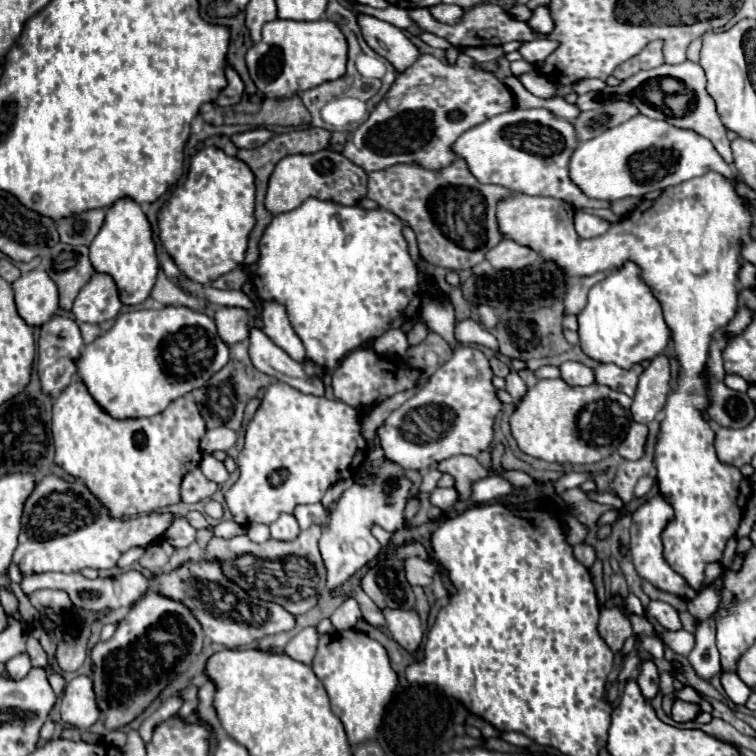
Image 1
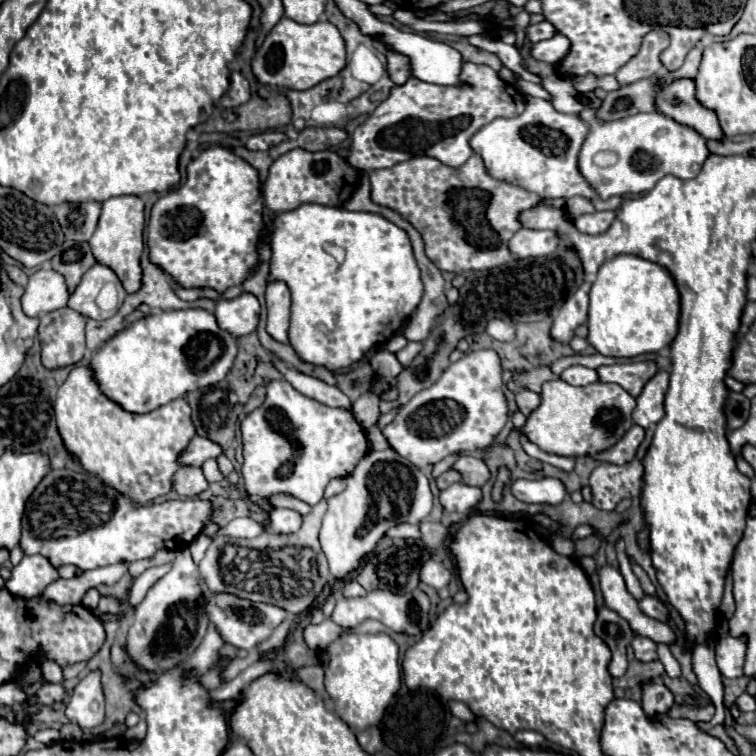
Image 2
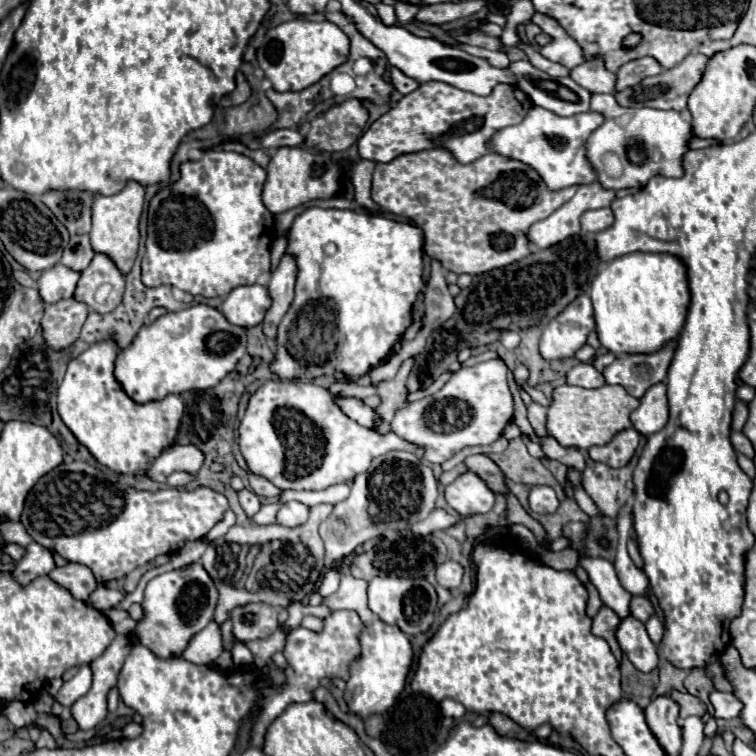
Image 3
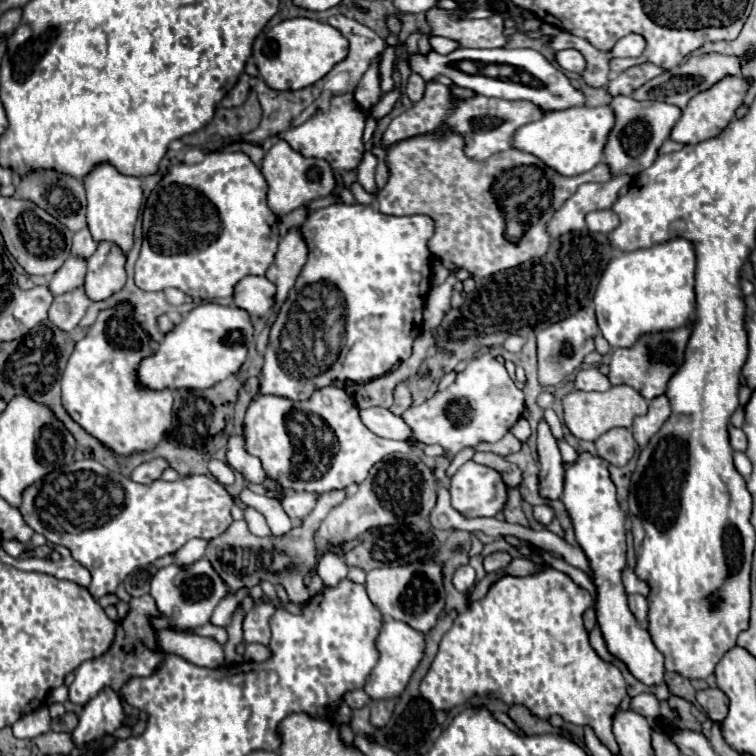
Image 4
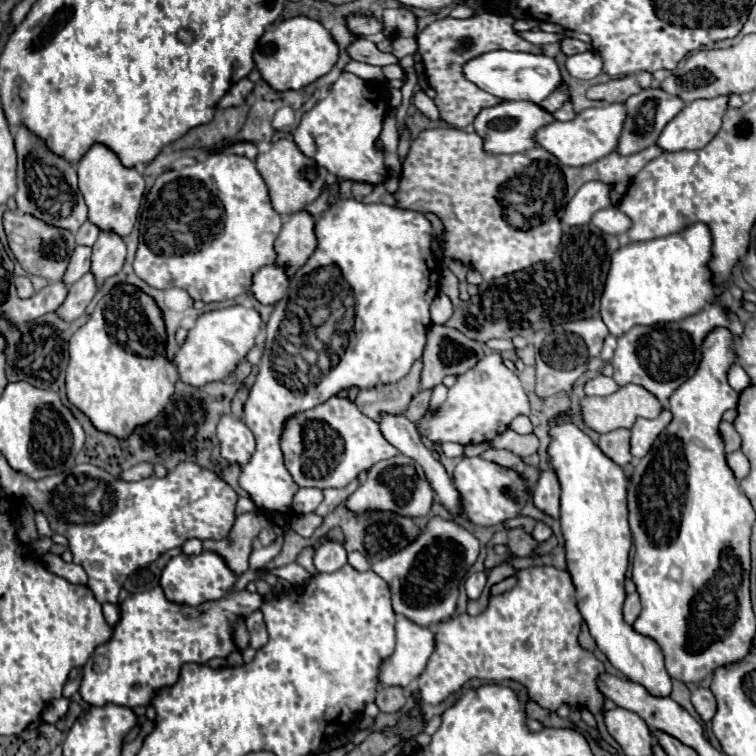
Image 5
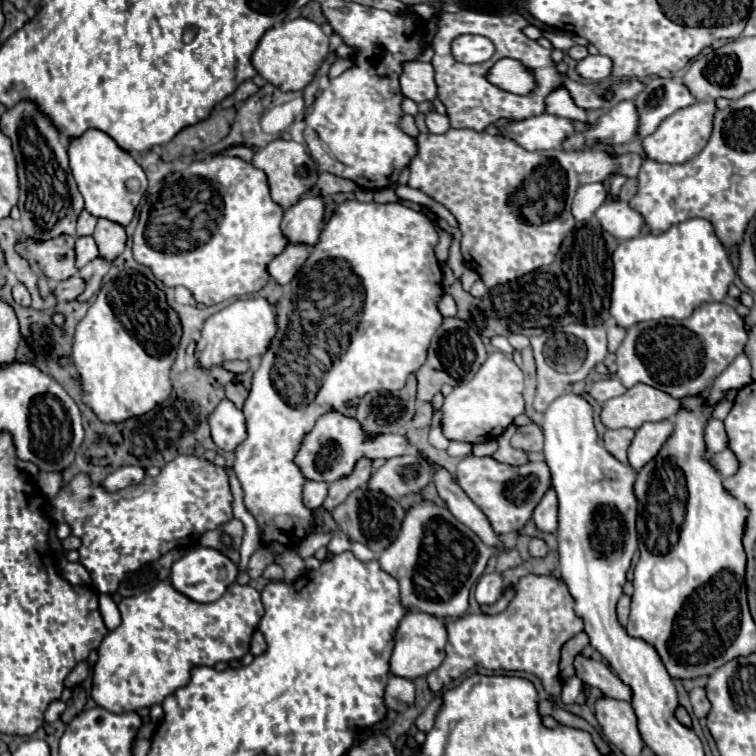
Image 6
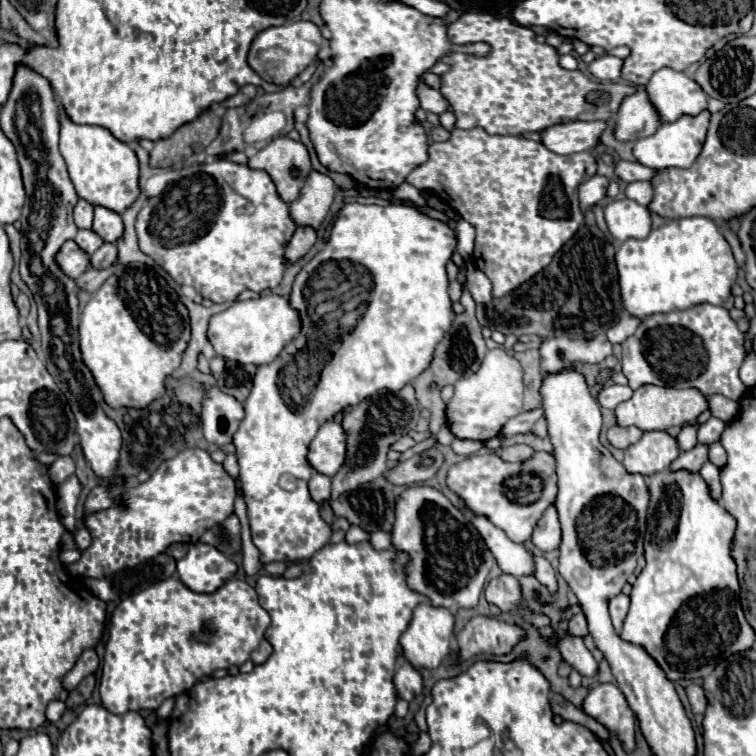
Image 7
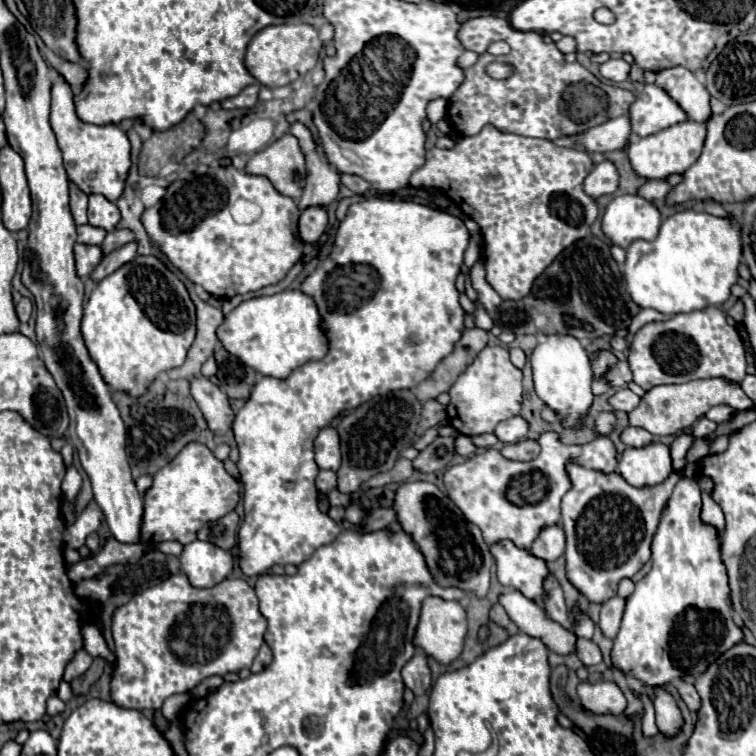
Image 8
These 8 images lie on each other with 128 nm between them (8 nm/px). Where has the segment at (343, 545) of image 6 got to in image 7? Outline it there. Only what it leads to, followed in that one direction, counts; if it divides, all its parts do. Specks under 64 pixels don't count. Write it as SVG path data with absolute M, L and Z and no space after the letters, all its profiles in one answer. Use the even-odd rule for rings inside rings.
M350 526L350 530L346 532L346 542L348 544L358 544L358 542L364 542L368 540L370 534L364 532L364 528L356 528L356 526Z

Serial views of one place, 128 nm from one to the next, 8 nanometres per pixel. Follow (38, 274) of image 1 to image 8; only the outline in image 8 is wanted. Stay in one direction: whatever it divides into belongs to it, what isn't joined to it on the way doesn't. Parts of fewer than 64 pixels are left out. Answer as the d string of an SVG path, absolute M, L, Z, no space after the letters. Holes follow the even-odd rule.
M90 224L78 226L76 232L78 232L78 242L82 242L82 244L102 244L102 240L106 236L104 228L96 228Z

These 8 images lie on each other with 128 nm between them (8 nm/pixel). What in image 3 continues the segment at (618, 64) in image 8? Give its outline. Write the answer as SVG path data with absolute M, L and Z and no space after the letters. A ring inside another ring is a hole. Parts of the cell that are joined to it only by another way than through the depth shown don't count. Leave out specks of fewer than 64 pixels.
M534 14L532 18L534 24L538 24L546 34L552 36L552 42L542 46L540 48L540 54L552 62L558 62L566 68L576 68L578 64L582 64L586 58L584 58L584 52L582 48L576 44L576 40L572 40L566 30L552 18L544 16L544 14Z

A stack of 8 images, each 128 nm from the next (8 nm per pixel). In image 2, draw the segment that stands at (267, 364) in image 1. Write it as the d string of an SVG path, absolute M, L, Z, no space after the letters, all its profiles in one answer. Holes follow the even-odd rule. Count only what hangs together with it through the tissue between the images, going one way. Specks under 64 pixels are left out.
M276 360L274 364L276 364L276 368L284 374L284 378L286 378L298 392L302 392L302 394L306 394L306 396L310 396L310 398L314 398L314 400L318 400L318 402L322 402L322 404L326 404L326 406L344 408L344 410L352 412L352 402L350 402L350 398L348 398L344 392L340 392L338 388L328 386L328 384L324 384L322 380L312 378L312 376L306 376L306 374L302 374L302 372L294 370L294 368L288 368L284 362L278 362L278 360Z

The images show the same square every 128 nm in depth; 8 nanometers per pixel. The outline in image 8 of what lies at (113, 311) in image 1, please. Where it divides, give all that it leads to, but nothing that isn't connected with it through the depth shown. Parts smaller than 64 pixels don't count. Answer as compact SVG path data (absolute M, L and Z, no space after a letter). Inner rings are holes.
M100 194L88 196L88 224L112 232L120 222L120 210L114 202Z

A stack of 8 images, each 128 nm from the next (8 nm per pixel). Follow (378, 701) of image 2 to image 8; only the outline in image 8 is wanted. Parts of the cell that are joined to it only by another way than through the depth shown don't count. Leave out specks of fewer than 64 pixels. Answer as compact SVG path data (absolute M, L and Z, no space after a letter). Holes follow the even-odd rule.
M428 596L422 604L422 614L420 614L420 624L414 636L414 644L422 648L428 656L434 656L440 664L450 664L456 660L464 648L464 638L466 638L466 610L462 608L460 602L456 600L442 600L438 596Z

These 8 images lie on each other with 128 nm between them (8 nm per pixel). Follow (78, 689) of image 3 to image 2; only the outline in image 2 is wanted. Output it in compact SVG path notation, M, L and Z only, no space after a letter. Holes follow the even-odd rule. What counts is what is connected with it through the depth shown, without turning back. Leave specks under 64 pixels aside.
M42 684L38 688L38 698L40 704L38 706L50 706L54 702L62 702L68 696L68 690L64 688L64 684Z

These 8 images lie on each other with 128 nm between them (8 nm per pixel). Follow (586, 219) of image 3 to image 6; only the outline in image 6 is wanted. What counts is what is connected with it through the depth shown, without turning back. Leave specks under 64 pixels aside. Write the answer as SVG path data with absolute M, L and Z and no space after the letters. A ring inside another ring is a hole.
M616 200L616 202L604 202L596 210L596 218L600 220L602 228L606 232L612 232L618 240L628 240L638 236L644 230L644 218L640 212L630 208L628 202Z

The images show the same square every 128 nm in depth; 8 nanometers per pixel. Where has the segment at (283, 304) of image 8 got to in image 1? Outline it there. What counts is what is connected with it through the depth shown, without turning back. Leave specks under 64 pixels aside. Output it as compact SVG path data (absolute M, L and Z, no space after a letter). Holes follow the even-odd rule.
M186 306L134 310L120 314L116 324L88 344L78 372L94 400L114 418L142 418L162 412L172 400L204 386L230 360L214 320Z

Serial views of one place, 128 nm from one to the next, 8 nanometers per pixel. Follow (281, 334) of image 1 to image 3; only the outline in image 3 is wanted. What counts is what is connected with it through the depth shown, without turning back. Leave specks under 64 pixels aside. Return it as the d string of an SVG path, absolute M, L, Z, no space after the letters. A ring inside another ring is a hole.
M284 254L268 282L272 306L268 308L266 318L262 322L266 338L276 336L276 328L278 328L282 316L286 314L286 310L290 308L290 302L294 298L294 282L296 282L296 260L292 260L292 256L288 256L288 254Z

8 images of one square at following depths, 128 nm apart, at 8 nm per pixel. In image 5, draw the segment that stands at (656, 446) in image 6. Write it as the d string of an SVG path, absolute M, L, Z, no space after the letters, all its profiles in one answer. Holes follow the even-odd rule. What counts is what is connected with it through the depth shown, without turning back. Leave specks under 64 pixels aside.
M664 410L658 418L652 418L652 420L646 420L646 418L640 418L636 420L634 428L632 428L632 456L636 458L642 458L648 454L648 448L652 448L656 436L670 424L672 420L672 414L670 410Z

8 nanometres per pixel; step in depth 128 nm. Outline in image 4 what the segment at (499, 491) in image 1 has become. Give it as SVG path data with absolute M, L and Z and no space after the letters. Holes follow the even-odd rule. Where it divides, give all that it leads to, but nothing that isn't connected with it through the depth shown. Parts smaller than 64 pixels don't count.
M536 506L536 508L534 508L534 518L536 518L542 526L548 526L548 524L552 522L554 514L552 514L552 510L550 510L548 506Z

